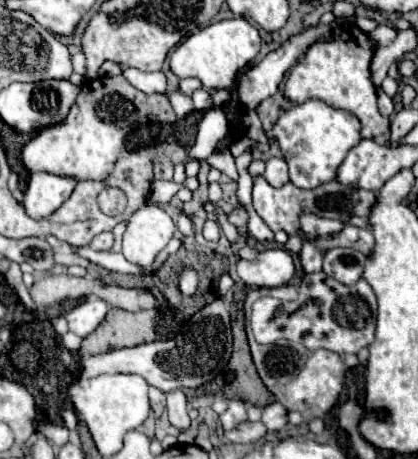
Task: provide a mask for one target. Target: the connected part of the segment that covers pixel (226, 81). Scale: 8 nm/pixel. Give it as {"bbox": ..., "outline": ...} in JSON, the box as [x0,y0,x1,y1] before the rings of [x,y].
{"bbox":[169,17,261,89],"outline":[[[233,17],[213,23],[201,29],[199,33],[191,35],[171,53],[169,63],[171,71],[181,79],[197,77],[205,89],[229,89],[235,83],[239,69],[243,69],[259,53],[259,47],[261,47],[259,31],[247,19]]]}

